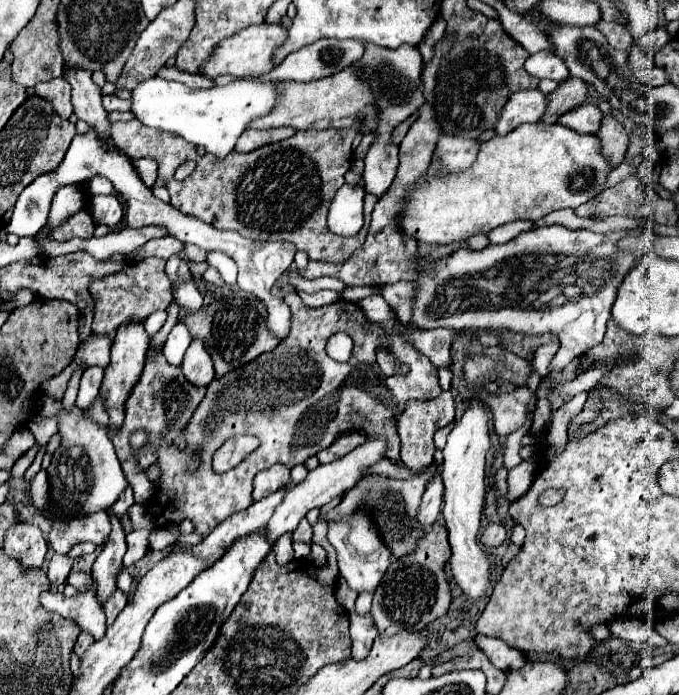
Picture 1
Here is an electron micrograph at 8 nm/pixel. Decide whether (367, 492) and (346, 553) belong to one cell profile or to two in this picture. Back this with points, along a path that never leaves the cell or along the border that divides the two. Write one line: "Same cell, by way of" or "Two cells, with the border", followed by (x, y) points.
Two cells, with the border (328, 522), (336, 520), (348, 521), (352, 518), (354, 512), (365, 510), (373, 516), (374, 524), (377, 524), (381, 537)

